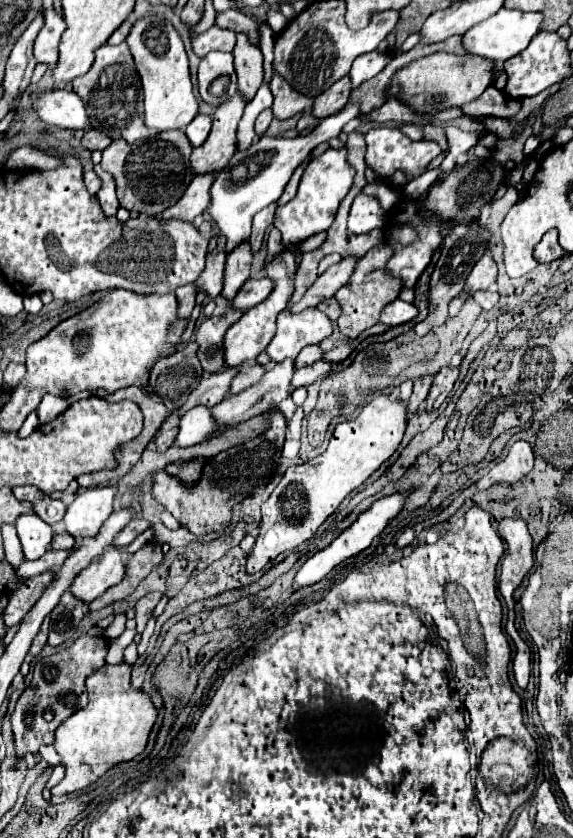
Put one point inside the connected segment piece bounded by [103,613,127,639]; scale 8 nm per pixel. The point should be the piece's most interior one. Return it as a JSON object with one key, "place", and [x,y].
{"place":[117,627]}

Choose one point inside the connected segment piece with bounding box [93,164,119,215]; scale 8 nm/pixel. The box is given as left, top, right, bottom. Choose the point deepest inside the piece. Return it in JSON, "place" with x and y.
{"place":[107,196]}

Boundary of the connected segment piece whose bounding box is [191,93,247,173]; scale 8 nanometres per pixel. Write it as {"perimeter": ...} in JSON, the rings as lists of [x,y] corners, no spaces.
{"perimeter":[[[235,93],[231,99],[221,103],[213,115],[213,129],[207,141],[193,149],[191,167],[193,173],[221,171],[229,165],[229,159],[237,151],[237,125],[243,117],[247,101],[241,99],[241,93]]]}

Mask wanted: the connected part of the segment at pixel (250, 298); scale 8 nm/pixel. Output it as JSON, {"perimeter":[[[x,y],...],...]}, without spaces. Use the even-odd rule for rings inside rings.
{"perimeter":[[[249,279],[245,281],[245,287],[241,287],[241,291],[237,291],[237,295],[233,297],[233,303],[229,303],[231,309],[237,311],[247,311],[251,307],[255,307],[257,303],[261,303],[273,289],[271,279]]]}

